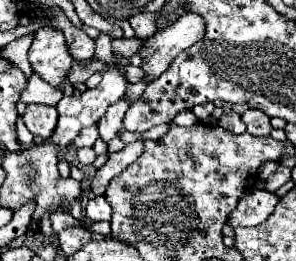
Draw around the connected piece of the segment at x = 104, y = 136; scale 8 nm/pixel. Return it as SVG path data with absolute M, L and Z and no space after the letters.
M126 95L118 103L108 107L106 115L102 115L102 119L98 121L102 141L110 141L122 129L122 119L124 119L124 113L128 111L128 107L130 107L130 101L126 99Z

